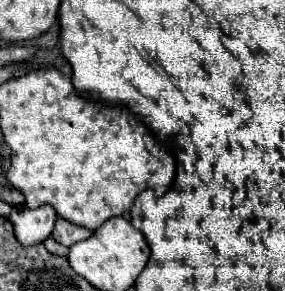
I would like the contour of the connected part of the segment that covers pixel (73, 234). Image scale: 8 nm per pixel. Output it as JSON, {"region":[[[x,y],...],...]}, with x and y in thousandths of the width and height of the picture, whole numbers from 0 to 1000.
{"region":[[[204,746],[196,766],[189,766],[182,808],[189,808],[189,821],[196,821],[204,835],[246,849],[246,842],[260,842],[260,835],[274,835],[274,828],[309,821],[309,814],[323,808],[323,794],[302,787],[302,780],[288,780],[288,773],[260,773],[260,766],[246,766],[239,753]]]}

